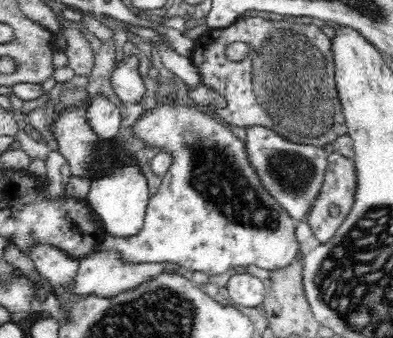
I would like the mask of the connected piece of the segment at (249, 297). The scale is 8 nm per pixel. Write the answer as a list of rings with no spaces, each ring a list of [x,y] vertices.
[[[236,273],[226,287],[232,304],[240,309],[256,307],[264,302],[266,290],[263,281],[251,273]]]

